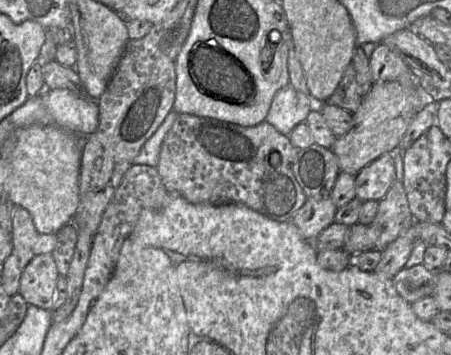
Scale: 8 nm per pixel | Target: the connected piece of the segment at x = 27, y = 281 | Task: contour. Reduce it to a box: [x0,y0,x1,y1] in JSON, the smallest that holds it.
[20,252,59,311]

